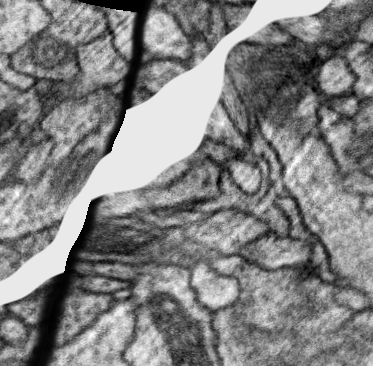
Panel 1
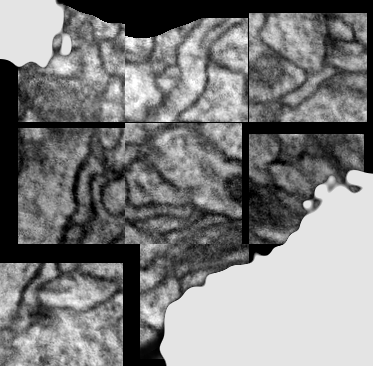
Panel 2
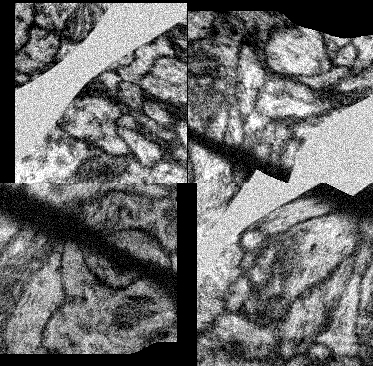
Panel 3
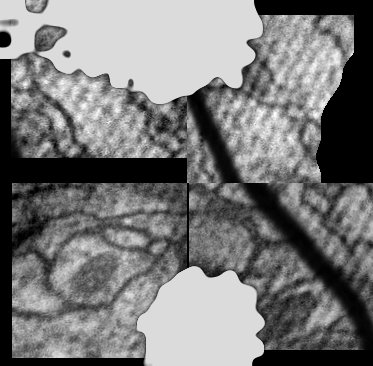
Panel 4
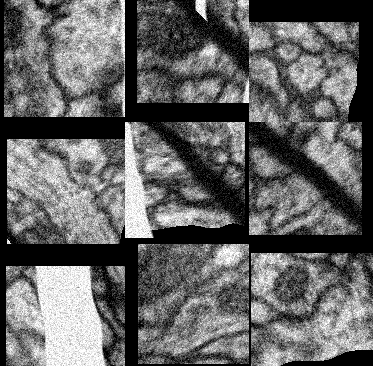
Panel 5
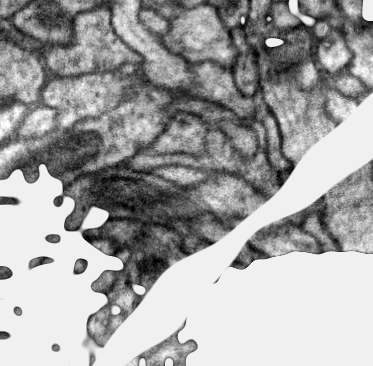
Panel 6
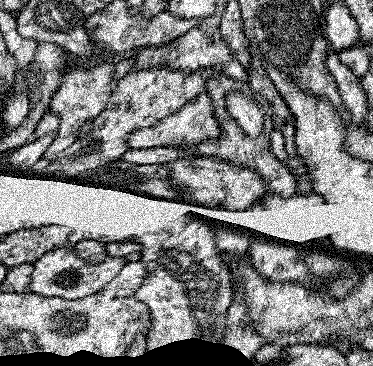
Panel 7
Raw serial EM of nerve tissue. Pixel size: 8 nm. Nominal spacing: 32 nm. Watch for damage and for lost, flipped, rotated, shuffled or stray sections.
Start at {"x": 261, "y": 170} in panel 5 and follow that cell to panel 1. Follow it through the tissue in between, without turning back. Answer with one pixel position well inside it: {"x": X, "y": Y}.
{"x": 102, "y": 68}

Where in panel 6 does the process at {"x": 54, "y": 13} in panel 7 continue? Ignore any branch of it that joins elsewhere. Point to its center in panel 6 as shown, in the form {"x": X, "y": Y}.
{"x": 51, "y": 19}

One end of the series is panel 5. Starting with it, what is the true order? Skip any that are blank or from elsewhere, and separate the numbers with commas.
5, 4, 6, 2, 1, 3, 7

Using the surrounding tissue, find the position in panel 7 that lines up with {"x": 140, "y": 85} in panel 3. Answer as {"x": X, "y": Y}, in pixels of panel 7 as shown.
{"x": 20, "y": 68}

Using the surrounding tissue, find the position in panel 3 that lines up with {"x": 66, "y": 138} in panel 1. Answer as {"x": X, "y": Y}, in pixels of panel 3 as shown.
{"x": 101, "y": 134}

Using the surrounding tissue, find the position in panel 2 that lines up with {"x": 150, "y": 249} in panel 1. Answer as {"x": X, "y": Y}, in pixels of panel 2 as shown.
{"x": 217, "y": 244}

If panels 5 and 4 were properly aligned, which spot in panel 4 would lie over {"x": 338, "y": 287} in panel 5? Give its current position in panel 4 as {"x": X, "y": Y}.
{"x": 148, "y": 275}

